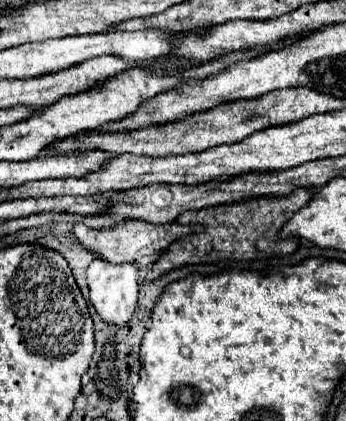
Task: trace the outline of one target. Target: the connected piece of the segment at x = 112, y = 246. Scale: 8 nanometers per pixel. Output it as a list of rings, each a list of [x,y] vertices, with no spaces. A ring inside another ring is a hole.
[[[126,221],[126,225],[118,225],[118,229],[102,229],[102,233],[94,233],[94,229],[86,229],[82,223],[72,225],[72,235],[74,239],[92,253],[98,253],[100,259],[112,263],[112,265],[122,265],[122,263],[134,263],[140,257],[160,253],[168,249],[170,243],[176,239],[190,235],[192,229],[190,225],[178,225],[178,223],[166,223],[166,225],[142,225],[142,221]]]

